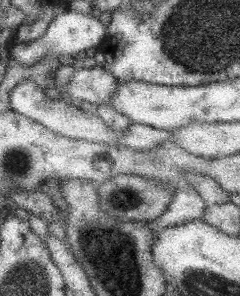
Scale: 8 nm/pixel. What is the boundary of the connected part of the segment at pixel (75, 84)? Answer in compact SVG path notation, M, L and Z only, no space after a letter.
M78 65L68 84L67 93L74 102L89 101L97 106L108 105L119 88L118 79L104 65L94 68Z

